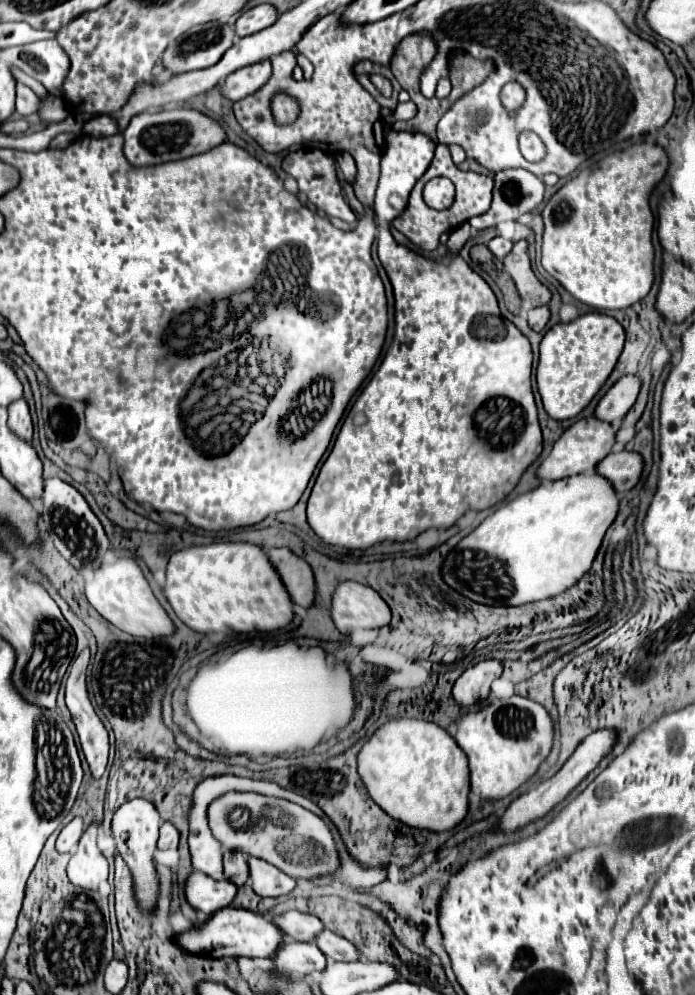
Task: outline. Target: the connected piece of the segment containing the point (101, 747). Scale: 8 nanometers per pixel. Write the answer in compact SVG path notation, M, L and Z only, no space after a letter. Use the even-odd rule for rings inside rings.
M82 650L70 664L68 668L68 678L66 678L66 706L72 714L72 720L76 724L76 730L78 730L78 736L80 736L80 746L84 750L84 756L90 764L90 772L96 780L100 780L100 776L104 774L106 770L106 764L108 764L108 752L110 752L110 744L108 744L108 732L102 724L102 720L98 718L98 714L94 712L92 704L90 704L90 698L88 698L88 690L86 690L86 666L88 666L88 660L90 660L90 654L88 650Z

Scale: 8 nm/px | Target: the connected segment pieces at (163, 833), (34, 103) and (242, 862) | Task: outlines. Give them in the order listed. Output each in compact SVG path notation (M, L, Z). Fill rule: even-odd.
M164 822L164 824L160 826L158 848L160 848L160 850L178 848L178 840L180 840L180 832L176 830L176 826L172 826L172 822Z
M22 82L16 84L16 92L18 92L18 96L16 96L16 112L20 116L34 114L38 110L38 96Z
M226 850L224 852L224 874L232 884L242 886L250 876L248 858L238 850Z

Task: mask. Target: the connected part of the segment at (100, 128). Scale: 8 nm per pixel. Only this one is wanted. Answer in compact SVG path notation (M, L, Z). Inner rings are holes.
M94 116L84 124L82 132L88 136L94 136L94 138L104 138L104 136L114 136L120 130L112 116Z

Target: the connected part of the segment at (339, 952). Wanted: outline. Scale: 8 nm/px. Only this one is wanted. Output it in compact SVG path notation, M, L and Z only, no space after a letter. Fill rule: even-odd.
M324 930L324 934L320 934L318 948L326 956L330 956L334 960L340 960L340 962L358 962L358 960L362 960L360 950L352 942L348 942L346 938L340 938L336 934L332 934L330 930Z

